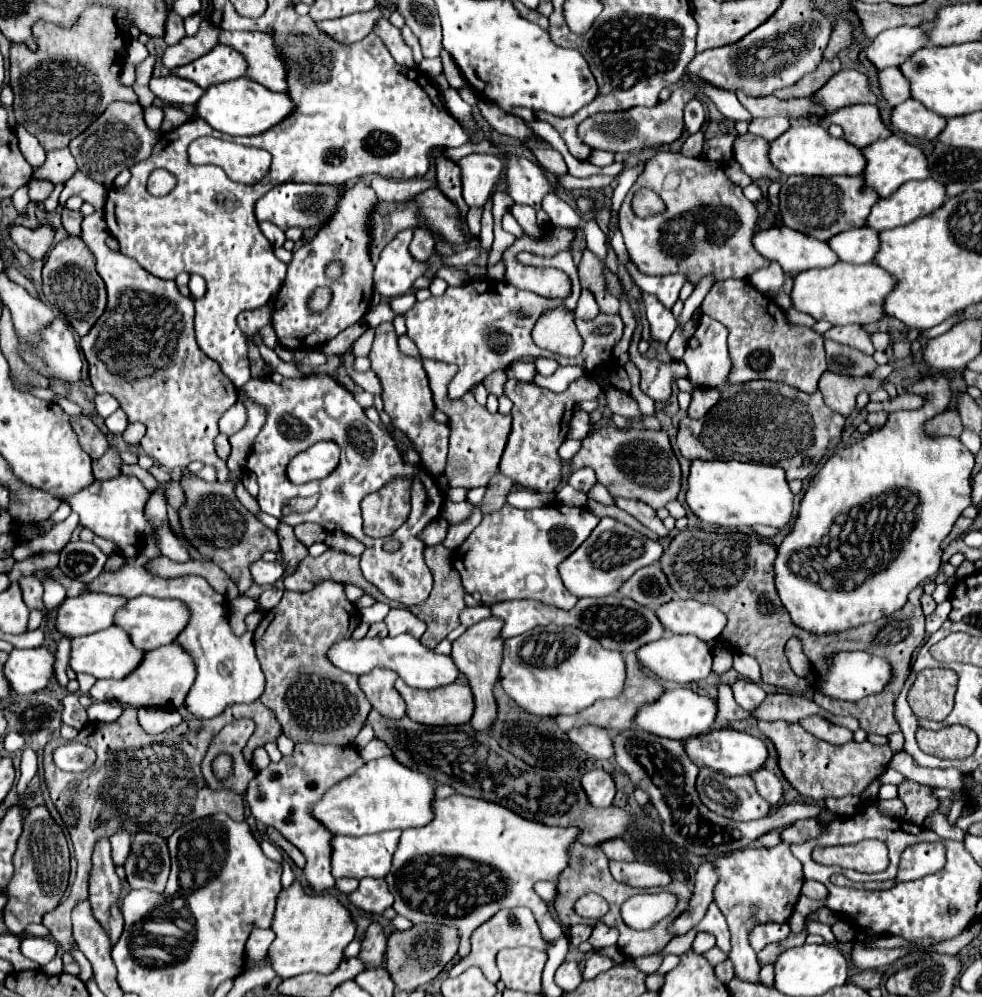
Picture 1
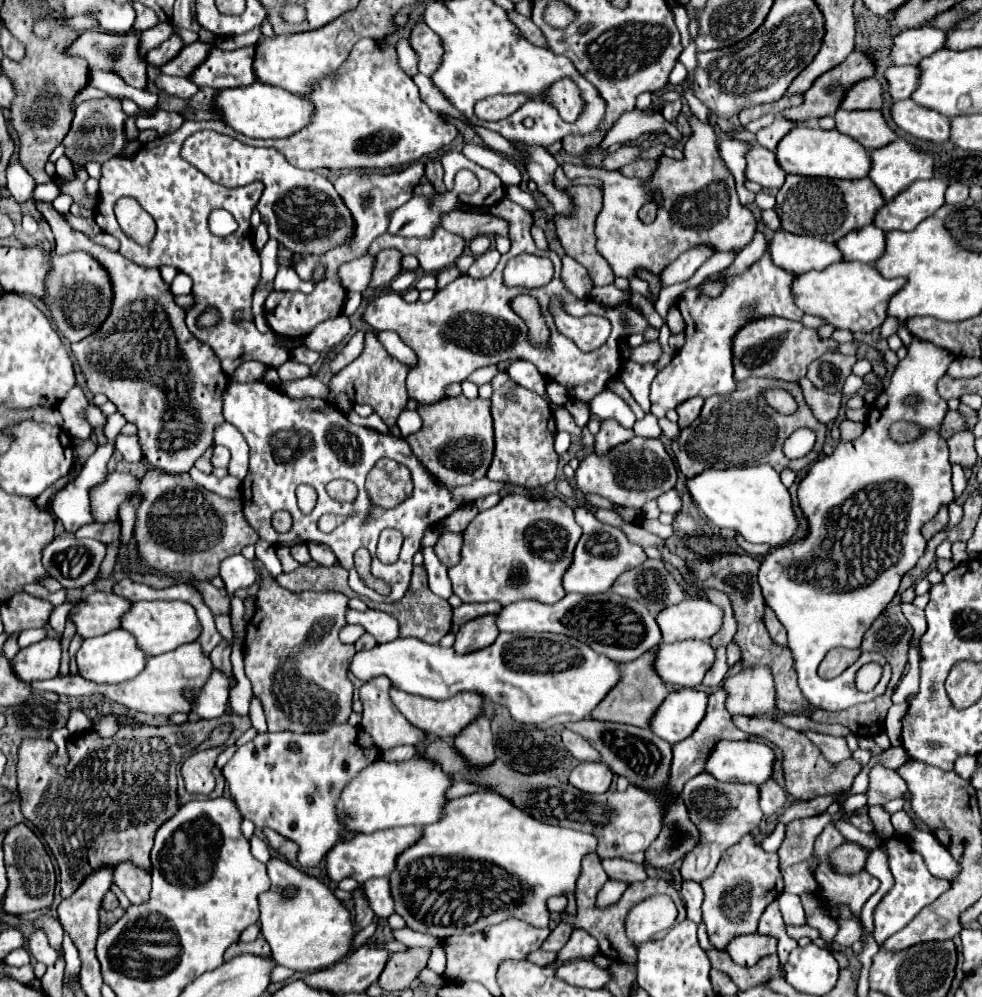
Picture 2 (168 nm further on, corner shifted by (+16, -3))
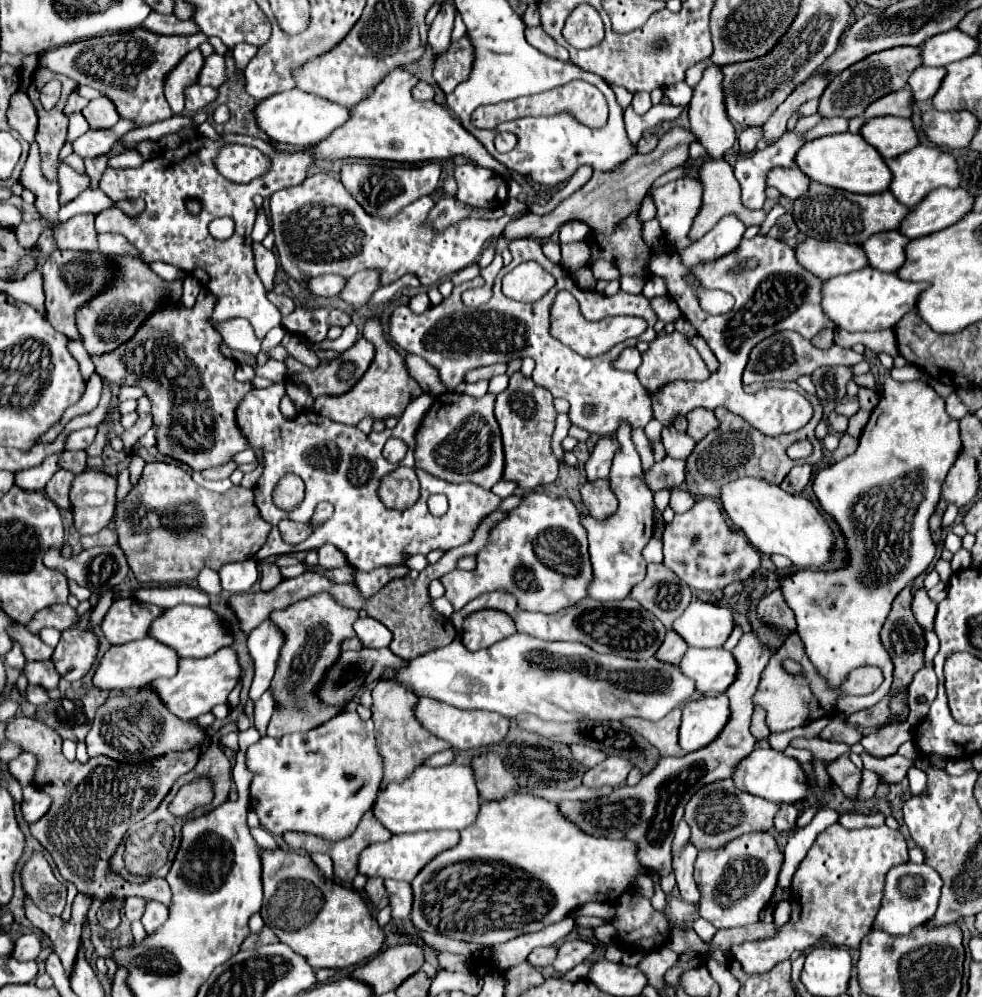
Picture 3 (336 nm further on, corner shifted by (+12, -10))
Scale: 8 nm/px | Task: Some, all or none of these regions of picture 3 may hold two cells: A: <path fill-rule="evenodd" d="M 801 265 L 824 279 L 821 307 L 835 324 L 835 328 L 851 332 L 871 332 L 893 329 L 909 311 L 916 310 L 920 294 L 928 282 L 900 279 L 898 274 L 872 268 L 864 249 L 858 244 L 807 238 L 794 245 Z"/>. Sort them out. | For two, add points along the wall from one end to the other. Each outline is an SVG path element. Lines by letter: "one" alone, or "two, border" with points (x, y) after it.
A: two, border (868, 266), (866, 265), (851, 272), (837, 274), (825, 280)

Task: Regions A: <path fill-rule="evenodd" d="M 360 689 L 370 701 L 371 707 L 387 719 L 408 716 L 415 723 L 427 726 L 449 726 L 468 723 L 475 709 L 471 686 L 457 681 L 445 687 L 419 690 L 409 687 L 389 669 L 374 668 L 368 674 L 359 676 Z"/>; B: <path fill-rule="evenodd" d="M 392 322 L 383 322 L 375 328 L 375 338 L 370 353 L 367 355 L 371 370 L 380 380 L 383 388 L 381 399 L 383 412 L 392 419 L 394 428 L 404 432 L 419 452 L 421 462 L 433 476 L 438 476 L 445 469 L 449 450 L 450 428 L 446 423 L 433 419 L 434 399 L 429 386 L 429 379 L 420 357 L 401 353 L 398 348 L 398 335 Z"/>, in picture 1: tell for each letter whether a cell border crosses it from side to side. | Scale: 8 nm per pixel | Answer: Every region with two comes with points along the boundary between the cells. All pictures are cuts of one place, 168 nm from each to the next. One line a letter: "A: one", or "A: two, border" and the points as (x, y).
A: two, border (398, 677), (394, 681), (394, 688), (406, 706), (407, 715)
B: one

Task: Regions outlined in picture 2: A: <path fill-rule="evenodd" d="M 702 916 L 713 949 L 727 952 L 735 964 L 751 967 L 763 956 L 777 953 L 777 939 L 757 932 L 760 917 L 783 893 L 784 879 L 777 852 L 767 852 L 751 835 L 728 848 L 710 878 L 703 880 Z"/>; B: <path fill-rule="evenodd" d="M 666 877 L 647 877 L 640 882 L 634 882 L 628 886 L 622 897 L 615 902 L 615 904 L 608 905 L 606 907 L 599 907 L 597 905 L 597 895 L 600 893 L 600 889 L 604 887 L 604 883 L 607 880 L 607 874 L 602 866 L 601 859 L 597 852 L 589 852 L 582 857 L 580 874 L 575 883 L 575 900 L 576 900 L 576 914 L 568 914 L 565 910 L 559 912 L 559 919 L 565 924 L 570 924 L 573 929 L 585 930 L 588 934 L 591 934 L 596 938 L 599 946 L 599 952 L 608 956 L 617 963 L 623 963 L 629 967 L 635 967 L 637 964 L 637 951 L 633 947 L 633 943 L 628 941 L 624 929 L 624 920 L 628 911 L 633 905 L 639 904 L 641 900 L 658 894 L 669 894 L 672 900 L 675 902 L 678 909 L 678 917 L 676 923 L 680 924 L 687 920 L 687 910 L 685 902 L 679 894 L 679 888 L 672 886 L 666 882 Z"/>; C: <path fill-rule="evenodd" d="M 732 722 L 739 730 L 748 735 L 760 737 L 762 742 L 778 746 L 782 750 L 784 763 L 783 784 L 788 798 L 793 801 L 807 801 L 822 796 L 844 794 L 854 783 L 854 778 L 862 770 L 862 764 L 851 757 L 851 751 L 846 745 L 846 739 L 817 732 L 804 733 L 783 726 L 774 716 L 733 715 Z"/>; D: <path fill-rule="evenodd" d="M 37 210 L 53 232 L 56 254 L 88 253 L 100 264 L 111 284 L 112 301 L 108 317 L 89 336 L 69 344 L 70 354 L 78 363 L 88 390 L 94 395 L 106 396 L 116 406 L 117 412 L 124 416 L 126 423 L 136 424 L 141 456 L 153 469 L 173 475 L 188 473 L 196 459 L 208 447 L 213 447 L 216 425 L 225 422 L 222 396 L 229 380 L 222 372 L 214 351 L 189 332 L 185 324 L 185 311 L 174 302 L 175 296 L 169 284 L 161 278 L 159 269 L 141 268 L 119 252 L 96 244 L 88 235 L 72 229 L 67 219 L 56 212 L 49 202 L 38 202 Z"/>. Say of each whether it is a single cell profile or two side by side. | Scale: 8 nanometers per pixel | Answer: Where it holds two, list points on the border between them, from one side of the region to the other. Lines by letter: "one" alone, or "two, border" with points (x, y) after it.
A: two, border (756, 931), (737, 935), (727, 945), (725, 951)
B: one
C: two, border (804, 733), (831, 762), (835, 763), (851, 757)
D: one

